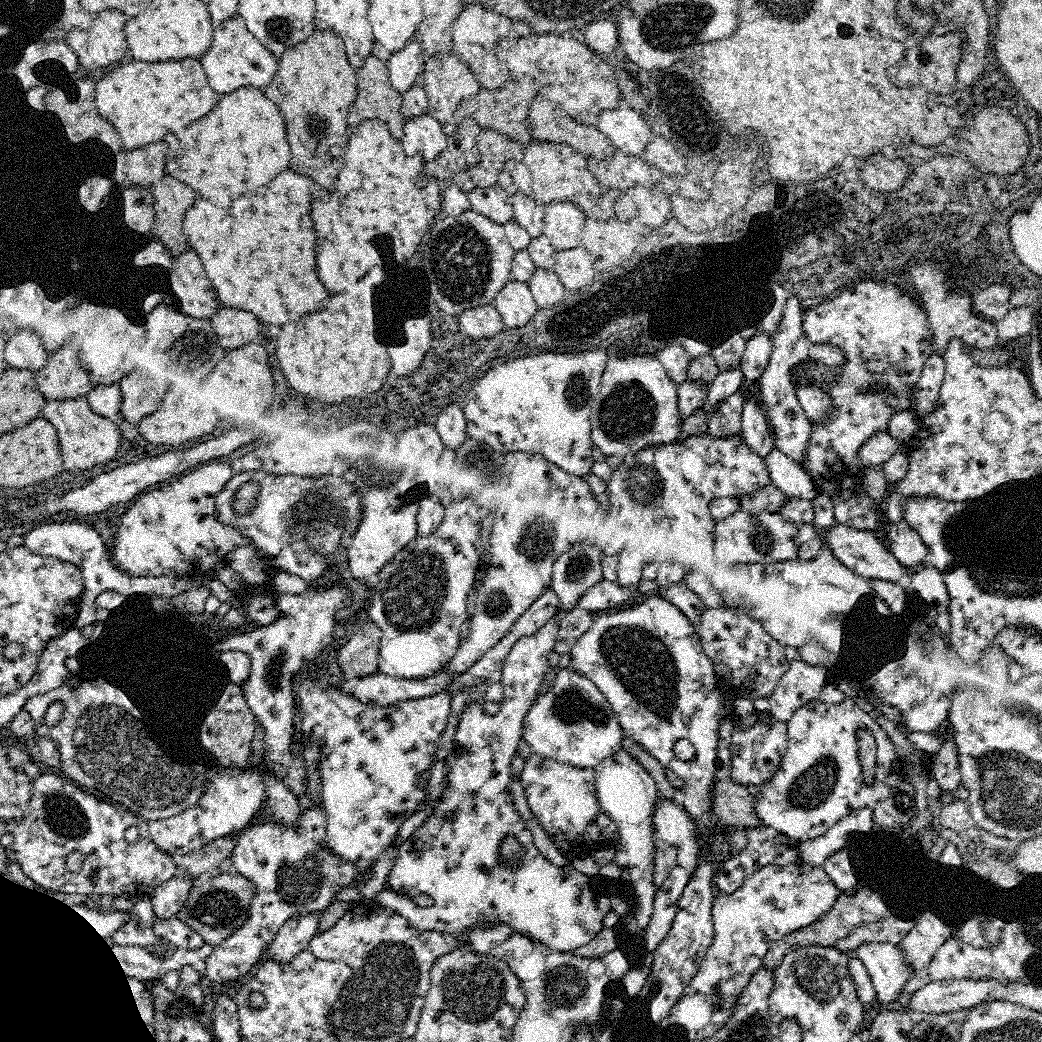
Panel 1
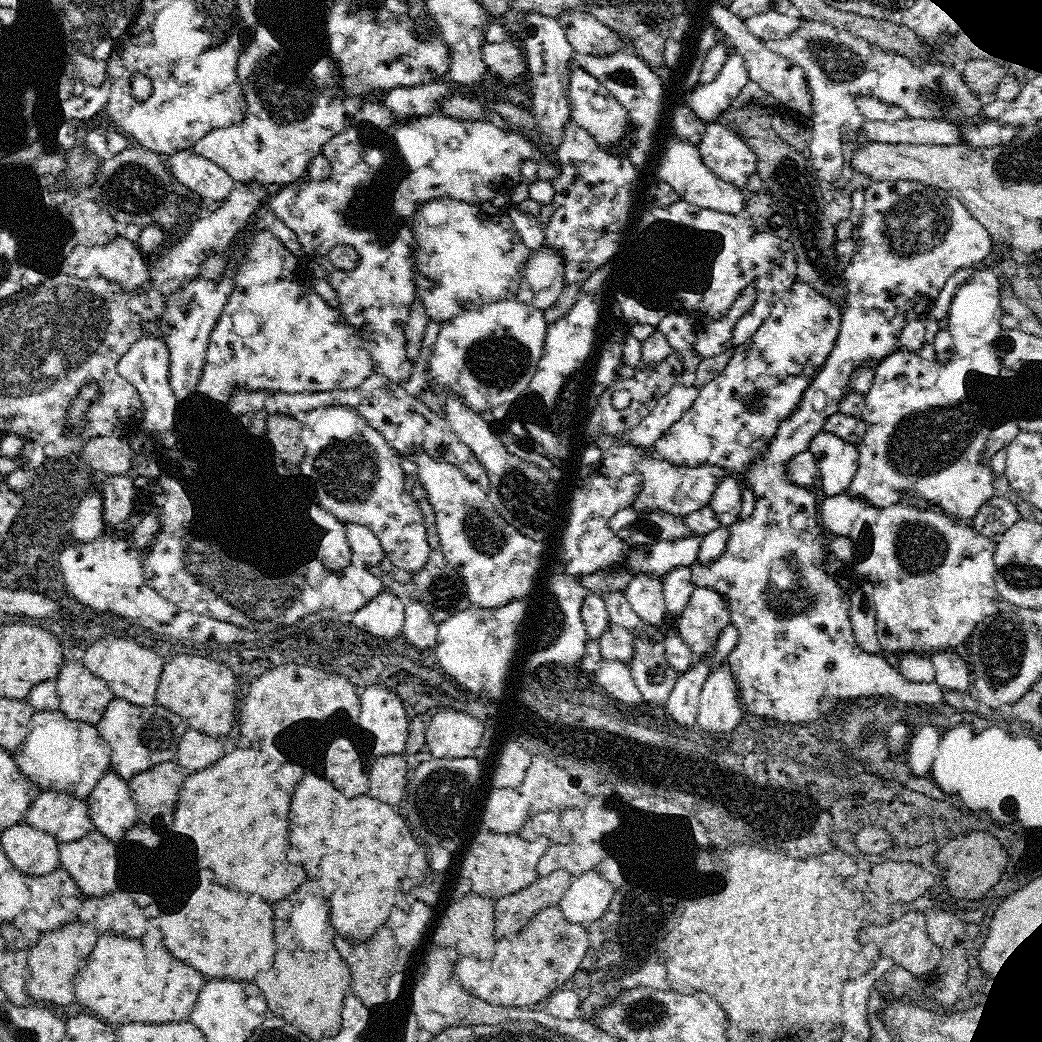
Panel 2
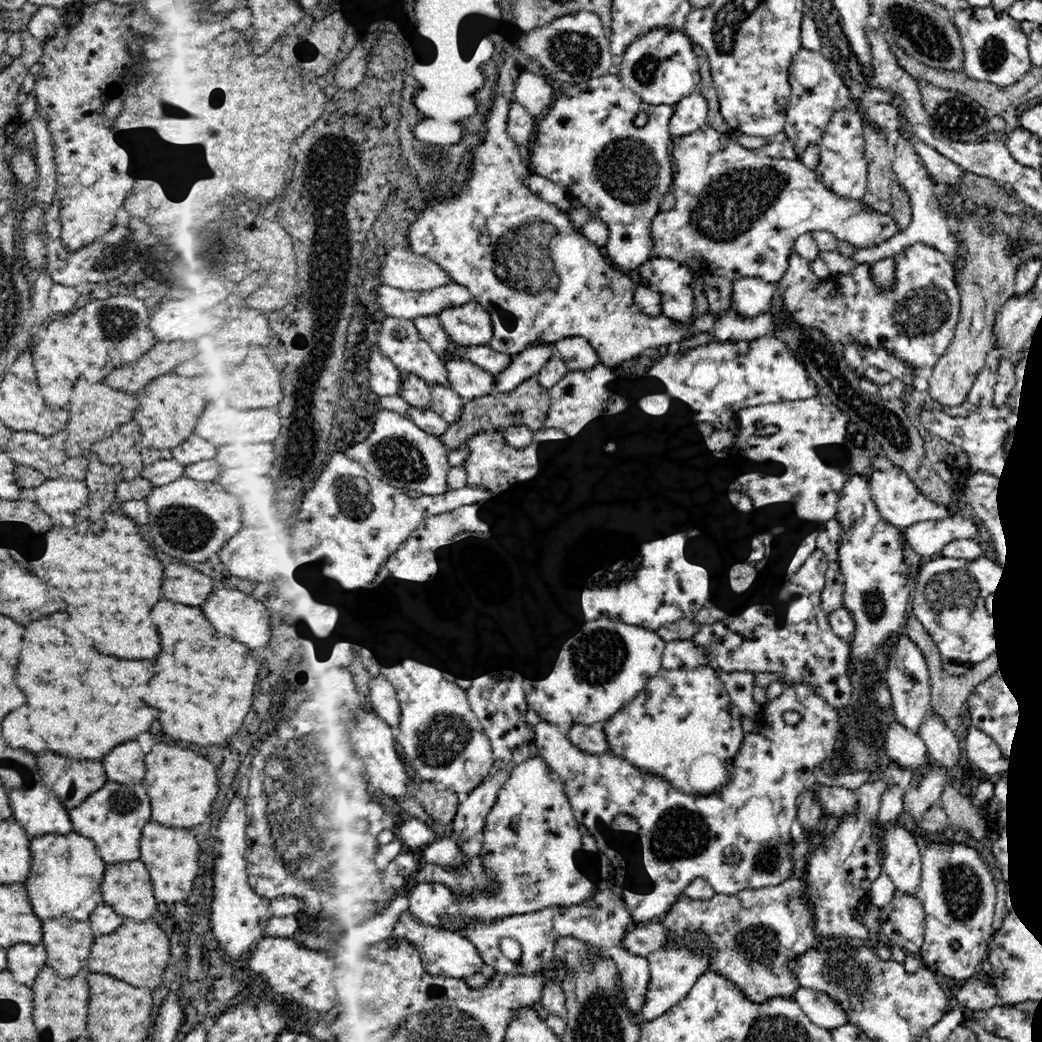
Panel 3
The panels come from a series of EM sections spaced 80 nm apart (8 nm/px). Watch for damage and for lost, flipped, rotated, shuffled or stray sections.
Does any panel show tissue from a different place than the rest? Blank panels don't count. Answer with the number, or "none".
none

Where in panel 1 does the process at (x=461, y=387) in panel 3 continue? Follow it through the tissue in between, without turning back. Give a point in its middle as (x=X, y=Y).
(x=725, y=421)

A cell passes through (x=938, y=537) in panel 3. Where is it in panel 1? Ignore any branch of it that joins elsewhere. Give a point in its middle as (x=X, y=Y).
(x=886, y=965)

